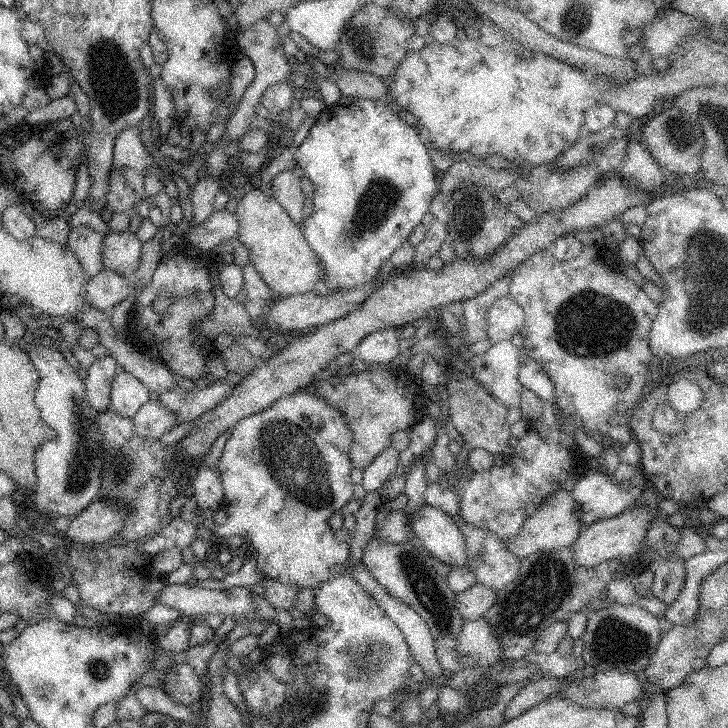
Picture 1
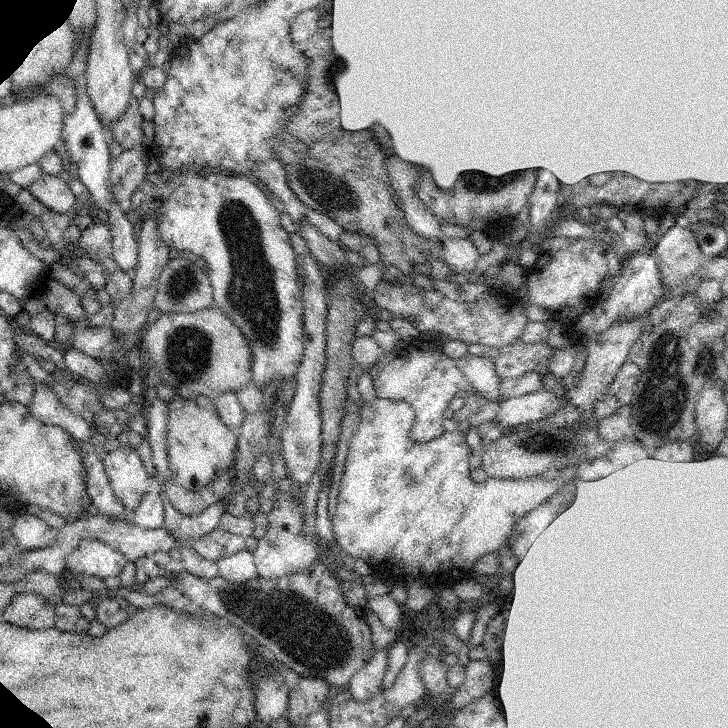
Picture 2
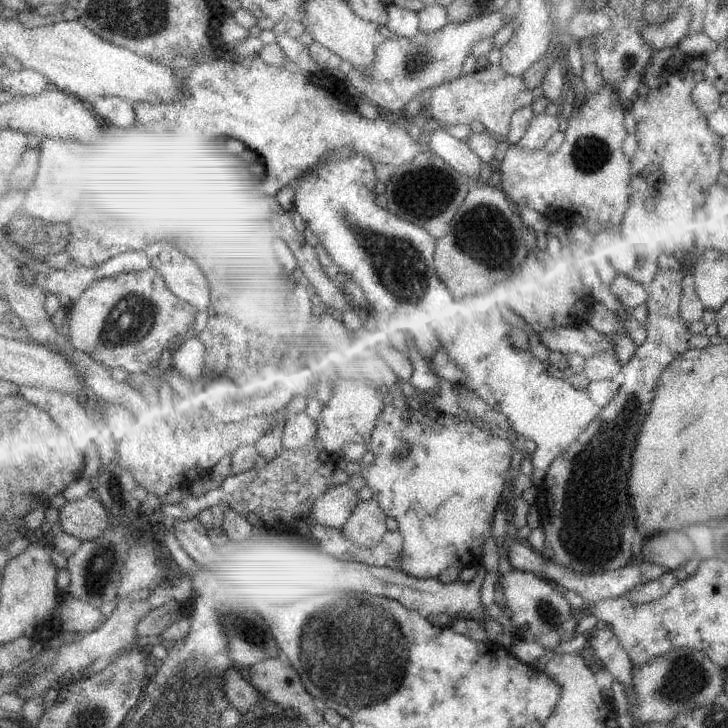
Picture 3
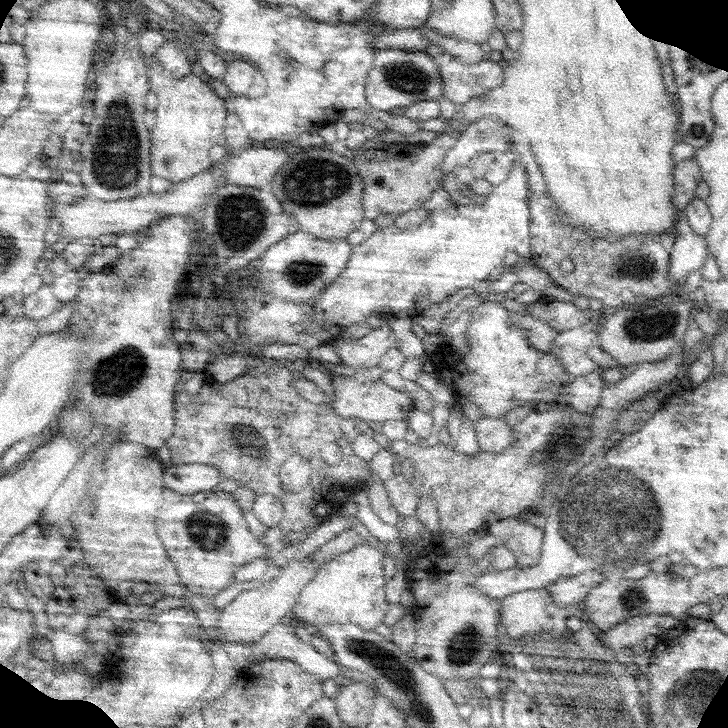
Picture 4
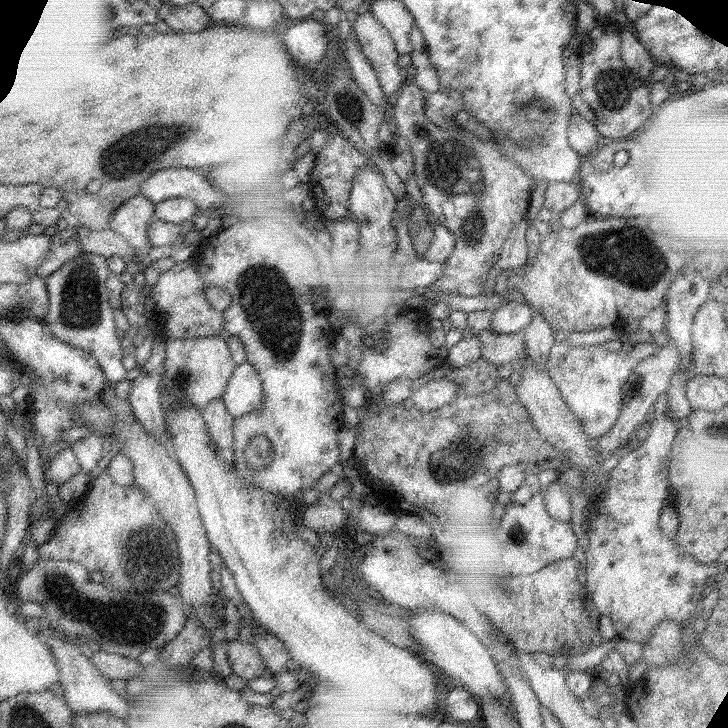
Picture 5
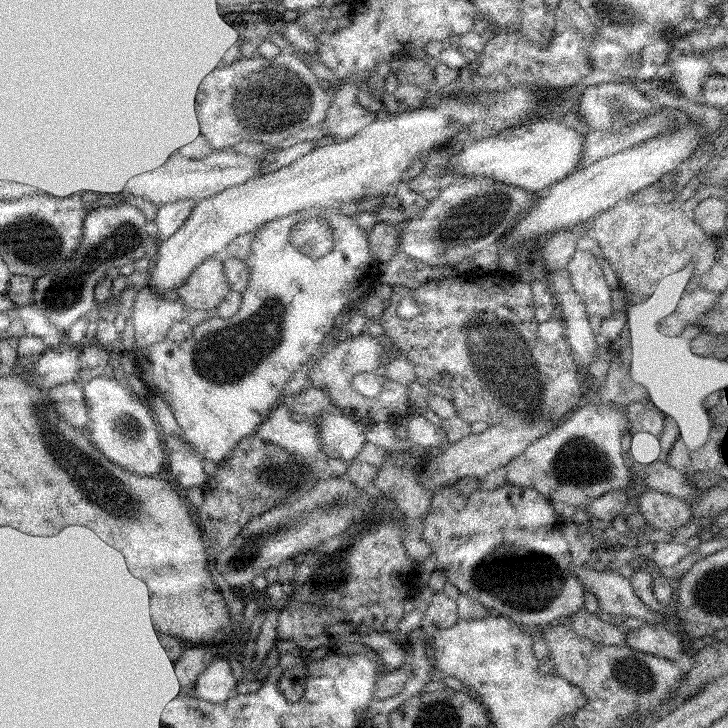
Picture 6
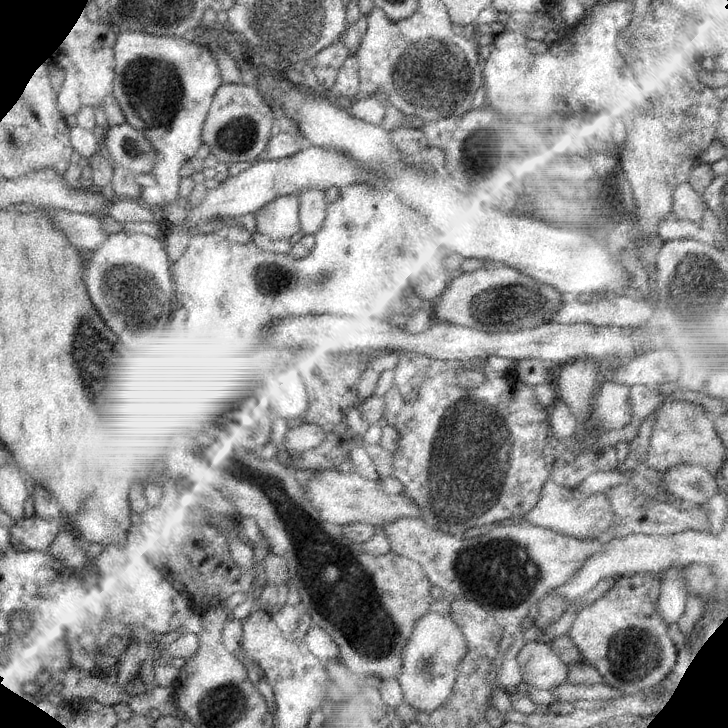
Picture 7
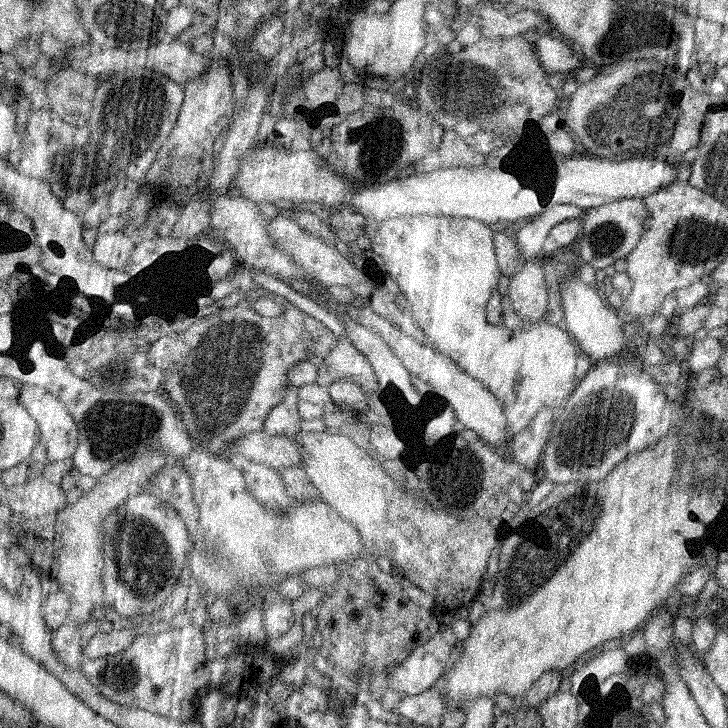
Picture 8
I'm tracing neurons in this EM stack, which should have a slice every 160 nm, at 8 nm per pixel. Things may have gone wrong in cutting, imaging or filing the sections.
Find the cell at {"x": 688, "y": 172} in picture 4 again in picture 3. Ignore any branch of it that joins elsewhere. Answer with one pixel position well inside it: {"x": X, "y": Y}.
{"x": 671, "y": 549}

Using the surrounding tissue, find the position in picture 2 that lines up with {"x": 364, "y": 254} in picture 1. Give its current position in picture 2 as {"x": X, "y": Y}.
{"x": 273, "y": 270}

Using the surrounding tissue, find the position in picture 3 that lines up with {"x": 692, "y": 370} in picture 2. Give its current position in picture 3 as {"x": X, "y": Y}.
{"x": 188, "y": 616}

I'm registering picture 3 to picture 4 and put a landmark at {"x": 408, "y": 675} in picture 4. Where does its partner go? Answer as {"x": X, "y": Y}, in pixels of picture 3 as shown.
{"x": 119, "y": 546}

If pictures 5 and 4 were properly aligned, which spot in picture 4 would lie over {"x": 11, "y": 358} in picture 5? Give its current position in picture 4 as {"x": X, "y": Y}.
{"x": 351, "y": 7}

